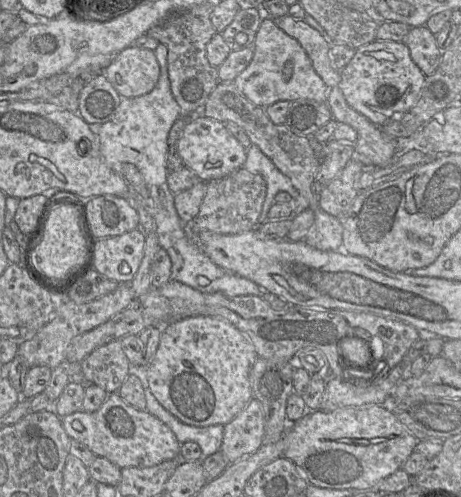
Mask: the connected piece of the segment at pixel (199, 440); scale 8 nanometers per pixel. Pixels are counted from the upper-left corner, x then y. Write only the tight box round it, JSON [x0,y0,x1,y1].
[132,368,223,457]

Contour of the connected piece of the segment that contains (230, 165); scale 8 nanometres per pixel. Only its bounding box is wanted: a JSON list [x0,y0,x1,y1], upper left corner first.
[176,114,247,182]

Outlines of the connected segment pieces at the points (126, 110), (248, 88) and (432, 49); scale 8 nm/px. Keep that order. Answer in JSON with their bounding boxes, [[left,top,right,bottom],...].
[[98,43,265,297],[234,16,327,108],[403,25,442,77]]

